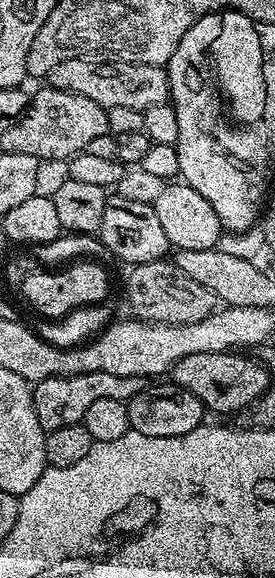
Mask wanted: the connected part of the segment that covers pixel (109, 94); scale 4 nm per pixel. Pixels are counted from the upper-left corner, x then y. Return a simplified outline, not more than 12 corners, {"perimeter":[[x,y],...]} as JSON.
{"perimeter":[[62,60],[51,89],[105,110],[144,111],[170,98],[167,69]]}

